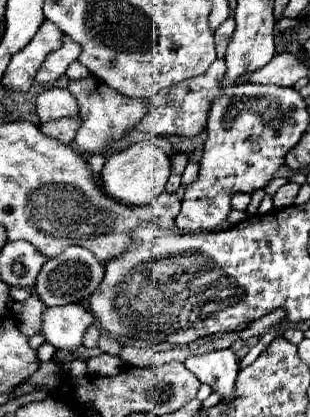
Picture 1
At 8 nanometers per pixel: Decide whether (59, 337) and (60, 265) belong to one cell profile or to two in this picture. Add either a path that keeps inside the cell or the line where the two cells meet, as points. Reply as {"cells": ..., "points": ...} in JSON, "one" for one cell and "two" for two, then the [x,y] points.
{"cells":"two","points":[[45,308],[71,305],[72,303],[86,305]]}

